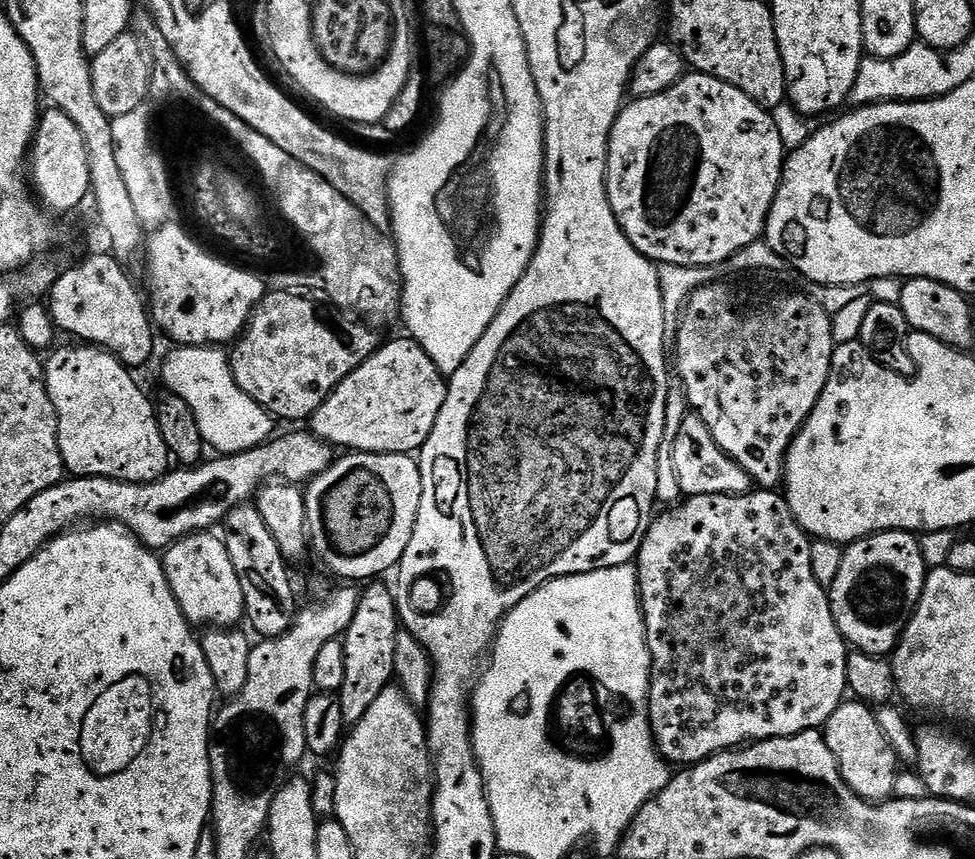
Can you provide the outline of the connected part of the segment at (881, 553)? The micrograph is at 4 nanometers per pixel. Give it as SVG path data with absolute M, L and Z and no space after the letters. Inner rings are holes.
M876 532L847 545L838 578L827 589L830 610L845 644L858 652L887 657L900 643L908 617L920 601L925 575L920 541L911 532Z

